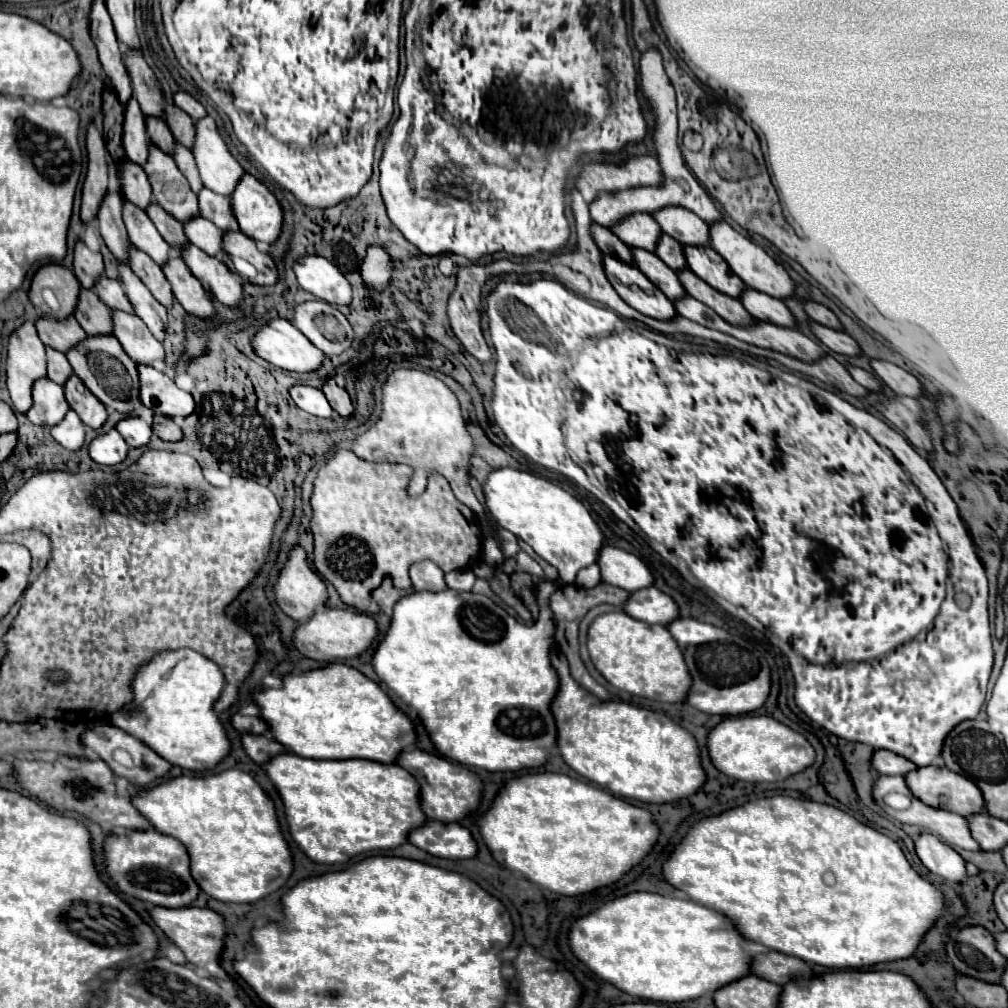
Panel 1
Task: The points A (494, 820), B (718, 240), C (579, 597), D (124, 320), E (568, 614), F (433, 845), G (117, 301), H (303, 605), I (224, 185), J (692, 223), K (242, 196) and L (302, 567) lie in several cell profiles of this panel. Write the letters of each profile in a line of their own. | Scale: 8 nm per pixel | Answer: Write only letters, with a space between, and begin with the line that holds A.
A
B
C E
D
F
G
H L
I
J
K

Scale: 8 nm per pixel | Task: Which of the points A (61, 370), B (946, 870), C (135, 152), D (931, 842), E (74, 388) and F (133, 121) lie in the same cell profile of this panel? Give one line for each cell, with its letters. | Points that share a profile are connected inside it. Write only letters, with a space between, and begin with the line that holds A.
A
B D
C F
E

